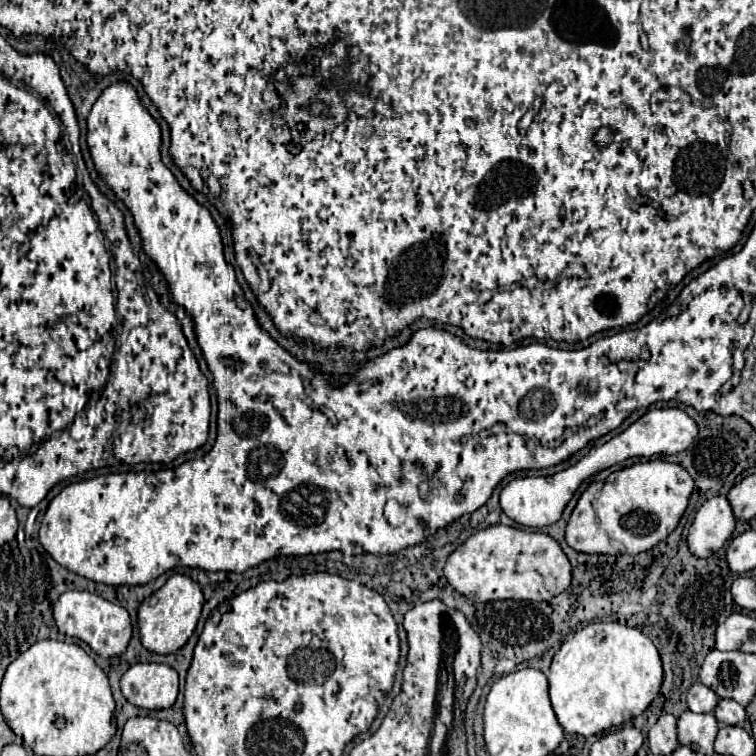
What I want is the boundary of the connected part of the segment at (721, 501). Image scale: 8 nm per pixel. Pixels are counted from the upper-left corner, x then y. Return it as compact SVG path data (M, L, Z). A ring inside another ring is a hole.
M727 496L709 498L699 508L689 528L687 536L689 550L699 558L709 558L731 538L733 530L735 530L735 516L731 504L727 502Z

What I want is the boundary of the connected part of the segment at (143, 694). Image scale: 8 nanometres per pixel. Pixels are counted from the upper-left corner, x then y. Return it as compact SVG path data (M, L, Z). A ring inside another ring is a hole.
M157 662L133 664L121 676L121 692L129 704L143 710L171 708L177 698L177 672Z

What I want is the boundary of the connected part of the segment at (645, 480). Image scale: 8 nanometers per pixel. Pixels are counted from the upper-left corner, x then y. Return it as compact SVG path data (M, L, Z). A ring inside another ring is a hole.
M649 460L621 468L611 476L607 476L601 488L599 482L593 482L581 494L567 524L565 540L571 548L585 554L639 554L651 550L657 542L665 540L677 528L689 504L691 492L693 492L693 478L679 464L671 464L665 460Z

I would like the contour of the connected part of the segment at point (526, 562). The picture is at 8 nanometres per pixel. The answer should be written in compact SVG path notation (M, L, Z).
M503 524L473 534L449 554L445 578L463 596L479 602L491 600L551 600L571 584L571 562L559 542L547 534L527 532Z

